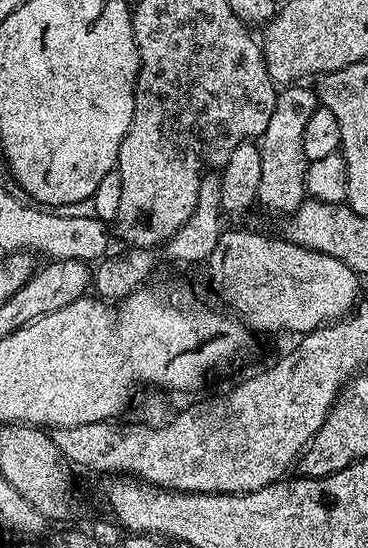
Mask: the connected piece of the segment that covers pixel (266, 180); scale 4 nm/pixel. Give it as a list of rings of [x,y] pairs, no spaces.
[[[287,86],[275,97],[273,118],[265,126],[261,137],[261,186],[259,187],[260,205],[264,204],[271,212],[290,214],[299,209],[307,196],[307,166],[305,150],[301,146],[301,134],[305,134],[305,125],[317,107],[314,91],[303,86]]]

